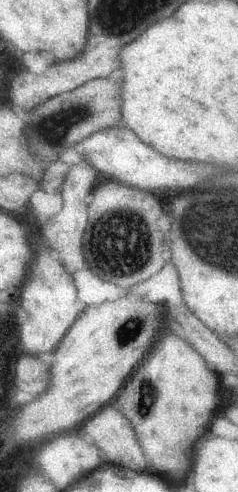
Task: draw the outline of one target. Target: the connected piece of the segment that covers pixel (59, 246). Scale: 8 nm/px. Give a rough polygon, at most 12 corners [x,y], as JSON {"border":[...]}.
{"border":[[87,160],[67,176],[63,212],[41,228],[73,276],[87,268],[83,236],[103,180]]}

